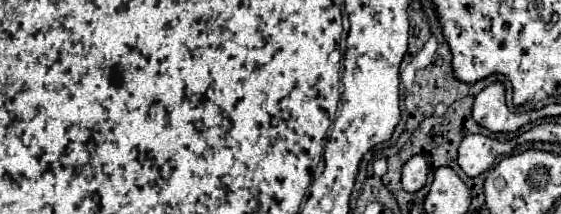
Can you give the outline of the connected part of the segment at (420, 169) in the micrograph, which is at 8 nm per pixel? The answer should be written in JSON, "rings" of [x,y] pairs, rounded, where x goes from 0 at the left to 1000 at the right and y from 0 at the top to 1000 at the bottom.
{"rings":[[[738,724],[734,743],[727,743],[724,771],[717,780],[720,893],[738,902],[738,893],[752,883],[759,855],[759,818],[763,818],[763,780],[759,780],[759,743],[752,724]]]}

